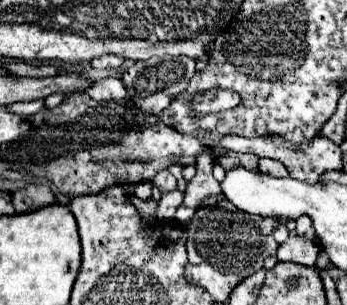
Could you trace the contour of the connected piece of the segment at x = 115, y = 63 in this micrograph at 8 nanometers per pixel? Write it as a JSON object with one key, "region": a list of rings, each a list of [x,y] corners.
{"region":[[[103,55],[103,57],[95,57],[89,61],[89,65],[95,69],[115,69],[115,67],[121,67],[123,63],[125,59],[119,55]]]}

